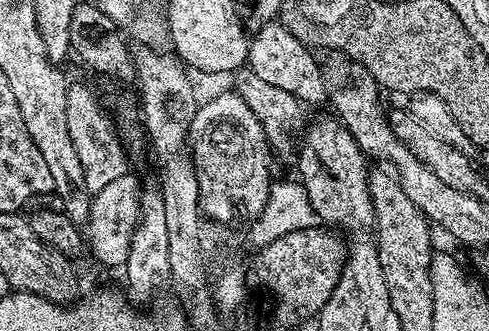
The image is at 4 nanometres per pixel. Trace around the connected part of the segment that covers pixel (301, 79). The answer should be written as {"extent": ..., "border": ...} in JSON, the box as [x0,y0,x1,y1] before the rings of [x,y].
{"extent":[247,23,326,104],"border":[[[264,23],[249,41],[247,67],[255,73],[255,77],[275,85],[275,89],[283,89],[286,93],[291,93],[296,99],[301,100],[302,104],[324,104],[326,98],[321,63],[313,55],[316,54],[310,48],[304,47],[285,27]]]}

